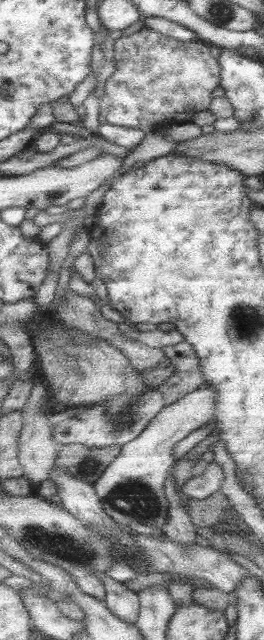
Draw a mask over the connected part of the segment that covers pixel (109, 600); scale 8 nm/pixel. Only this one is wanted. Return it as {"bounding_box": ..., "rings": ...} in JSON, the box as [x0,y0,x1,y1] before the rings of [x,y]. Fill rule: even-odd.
{"bounding_box":[93,572,140,624],"rings":[[[95,572],[93,576],[101,580],[106,590],[106,595],[103,600],[106,607],[117,616],[117,618],[135,624],[140,609],[137,590],[133,588],[130,590],[123,585],[123,583],[109,578],[105,573]]]}

